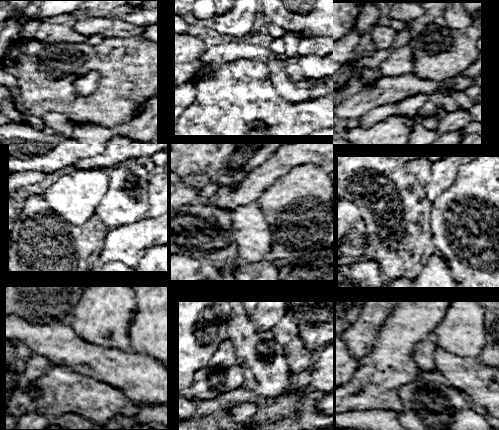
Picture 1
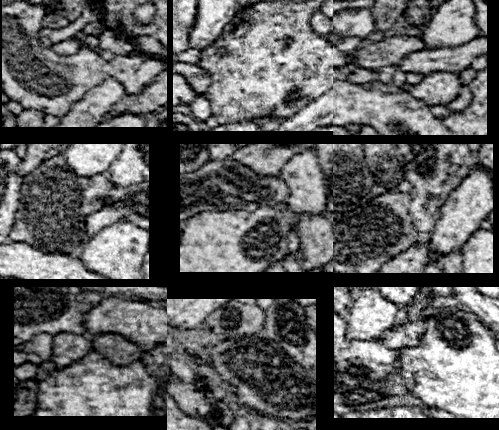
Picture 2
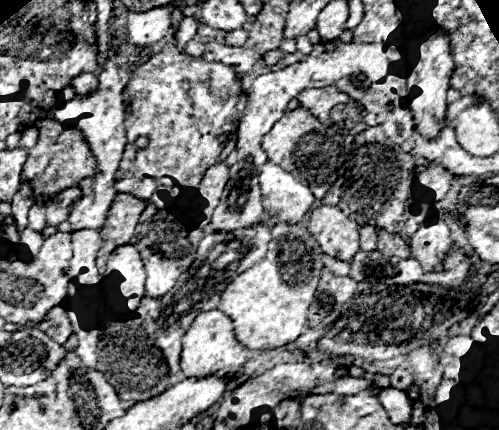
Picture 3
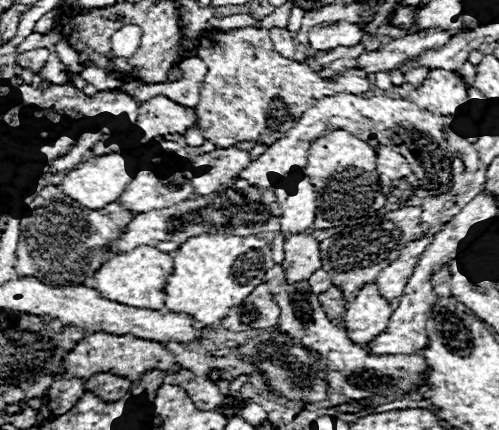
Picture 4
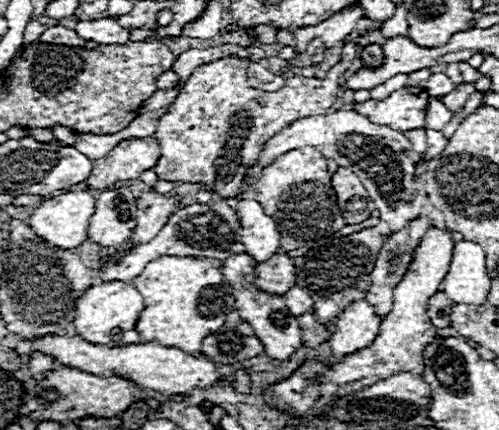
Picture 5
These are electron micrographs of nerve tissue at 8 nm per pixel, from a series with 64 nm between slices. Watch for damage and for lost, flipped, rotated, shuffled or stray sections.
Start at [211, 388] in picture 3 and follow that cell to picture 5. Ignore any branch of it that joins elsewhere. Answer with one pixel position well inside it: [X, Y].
[170, 371]

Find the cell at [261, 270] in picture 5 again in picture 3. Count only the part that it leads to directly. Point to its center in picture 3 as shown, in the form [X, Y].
[335, 231]

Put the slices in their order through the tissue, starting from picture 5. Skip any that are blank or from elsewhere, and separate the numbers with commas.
5, 1, 4, 2, 3

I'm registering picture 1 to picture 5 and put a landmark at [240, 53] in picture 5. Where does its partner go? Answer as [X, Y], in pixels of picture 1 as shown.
[268, 58]

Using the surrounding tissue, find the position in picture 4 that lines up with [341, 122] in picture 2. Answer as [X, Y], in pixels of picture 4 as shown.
[351, 133]

